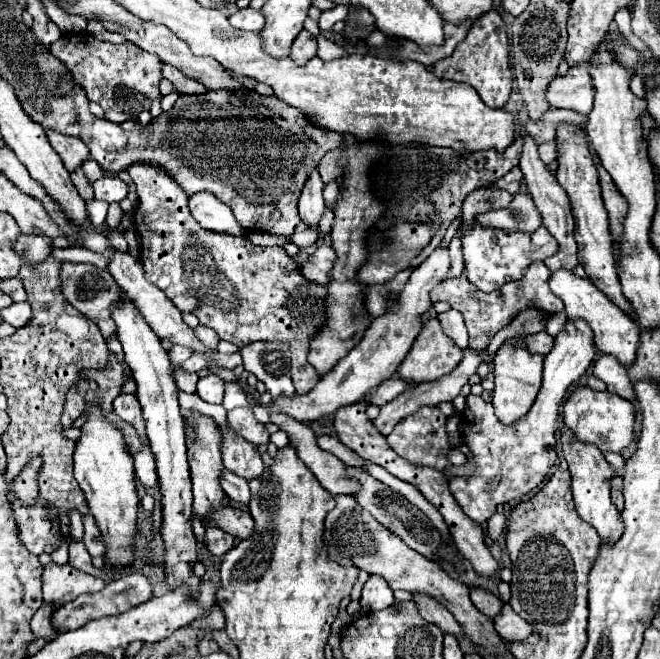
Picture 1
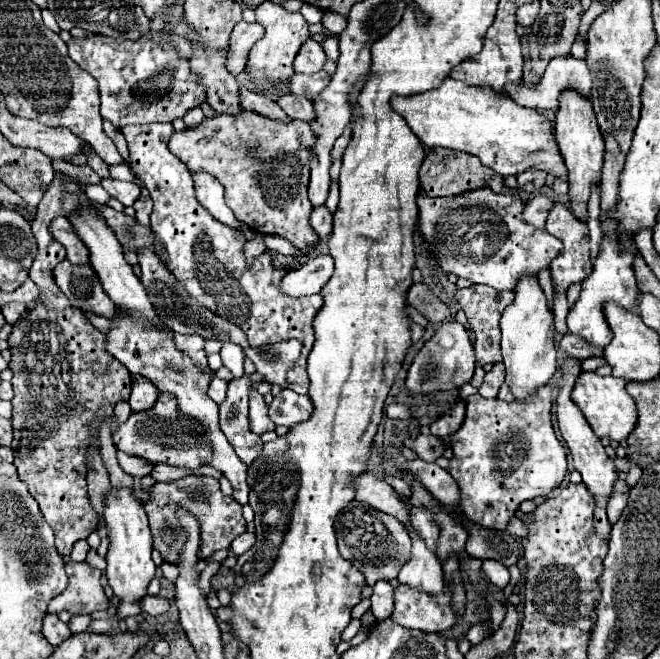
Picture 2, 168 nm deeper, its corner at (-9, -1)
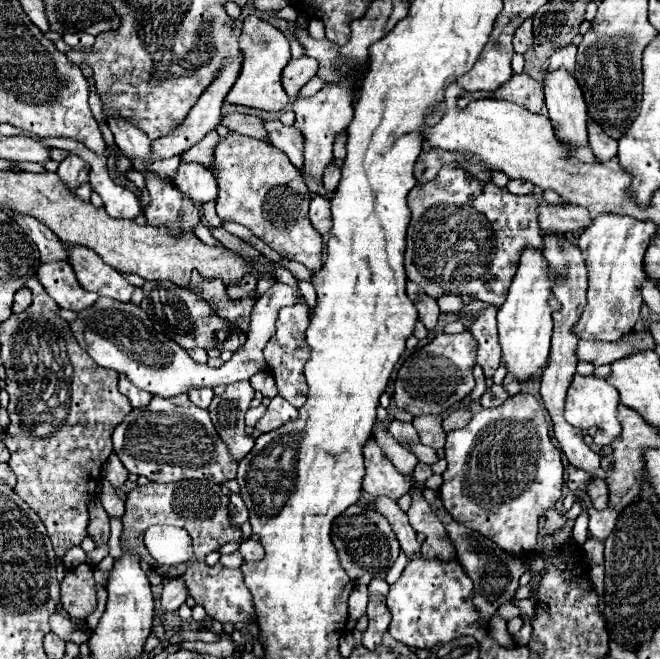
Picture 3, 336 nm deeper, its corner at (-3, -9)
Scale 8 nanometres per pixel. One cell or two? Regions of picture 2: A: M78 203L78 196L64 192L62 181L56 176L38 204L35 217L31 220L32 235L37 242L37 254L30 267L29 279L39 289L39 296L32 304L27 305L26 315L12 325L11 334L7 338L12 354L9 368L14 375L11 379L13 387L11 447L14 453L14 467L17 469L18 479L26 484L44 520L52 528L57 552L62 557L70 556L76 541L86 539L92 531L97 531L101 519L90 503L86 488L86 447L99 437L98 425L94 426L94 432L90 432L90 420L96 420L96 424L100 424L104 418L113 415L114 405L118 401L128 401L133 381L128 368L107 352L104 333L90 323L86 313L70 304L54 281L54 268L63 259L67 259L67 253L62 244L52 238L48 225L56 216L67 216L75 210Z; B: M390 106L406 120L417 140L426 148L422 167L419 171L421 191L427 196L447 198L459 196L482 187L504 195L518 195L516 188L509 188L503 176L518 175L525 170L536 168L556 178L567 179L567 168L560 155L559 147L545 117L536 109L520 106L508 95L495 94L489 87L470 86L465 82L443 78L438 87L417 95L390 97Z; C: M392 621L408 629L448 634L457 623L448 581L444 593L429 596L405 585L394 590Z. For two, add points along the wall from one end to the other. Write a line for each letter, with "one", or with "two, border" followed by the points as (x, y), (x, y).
A: one
B: two, border (426, 149), (445, 147), (475, 155), (485, 166), (491, 167), (502, 177)
C: one

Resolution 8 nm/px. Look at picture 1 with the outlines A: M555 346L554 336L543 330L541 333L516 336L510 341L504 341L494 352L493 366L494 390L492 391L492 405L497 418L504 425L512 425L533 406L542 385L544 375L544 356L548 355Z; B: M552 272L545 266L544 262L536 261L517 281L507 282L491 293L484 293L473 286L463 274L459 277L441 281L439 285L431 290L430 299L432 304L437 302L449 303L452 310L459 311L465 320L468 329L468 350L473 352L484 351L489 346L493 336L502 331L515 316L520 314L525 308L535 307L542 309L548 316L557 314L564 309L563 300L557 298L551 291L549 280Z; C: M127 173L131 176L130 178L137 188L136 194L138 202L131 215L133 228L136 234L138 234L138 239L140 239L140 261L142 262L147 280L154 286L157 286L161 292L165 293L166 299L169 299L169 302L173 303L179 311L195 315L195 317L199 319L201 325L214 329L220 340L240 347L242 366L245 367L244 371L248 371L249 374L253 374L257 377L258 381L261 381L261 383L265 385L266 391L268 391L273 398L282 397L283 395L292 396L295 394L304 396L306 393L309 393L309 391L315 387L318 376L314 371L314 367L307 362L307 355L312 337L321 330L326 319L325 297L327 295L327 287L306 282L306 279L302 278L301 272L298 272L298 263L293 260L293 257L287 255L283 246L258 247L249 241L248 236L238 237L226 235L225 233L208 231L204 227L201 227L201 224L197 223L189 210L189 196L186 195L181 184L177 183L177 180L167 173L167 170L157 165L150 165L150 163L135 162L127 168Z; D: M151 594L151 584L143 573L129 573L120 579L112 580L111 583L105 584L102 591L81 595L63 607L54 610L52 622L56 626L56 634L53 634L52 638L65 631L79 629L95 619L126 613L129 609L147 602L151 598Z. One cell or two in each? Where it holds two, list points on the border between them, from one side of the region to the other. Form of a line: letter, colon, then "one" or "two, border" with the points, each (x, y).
A: two, border (524, 336), (523, 341), (528, 349), (532, 353), (543, 356)
B: one
C: two, border (240, 348), (254, 340), (283, 342), (289, 348), (289, 371), (296, 393)
D: one

